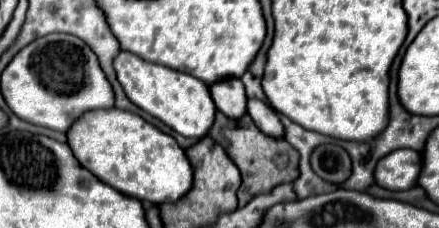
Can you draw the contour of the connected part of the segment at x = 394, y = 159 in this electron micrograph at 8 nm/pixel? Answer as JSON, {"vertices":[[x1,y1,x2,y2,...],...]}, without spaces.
{"vertices":[[395,150,381,158,375,168,375,182,387,190,409,190,421,172,421,154,415,150]]}

